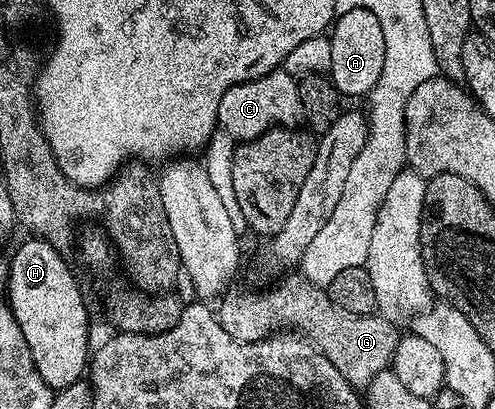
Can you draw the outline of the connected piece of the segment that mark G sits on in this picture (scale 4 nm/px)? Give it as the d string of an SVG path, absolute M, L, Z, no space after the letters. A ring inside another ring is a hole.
M301 272L288 273L279 281L279 285L263 294L228 291L222 295L217 317L232 339L253 343L282 330L298 332L357 390L366 389L376 375L390 367L401 337L392 319L377 312L369 315L347 313L332 302L324 287L313 284Z

